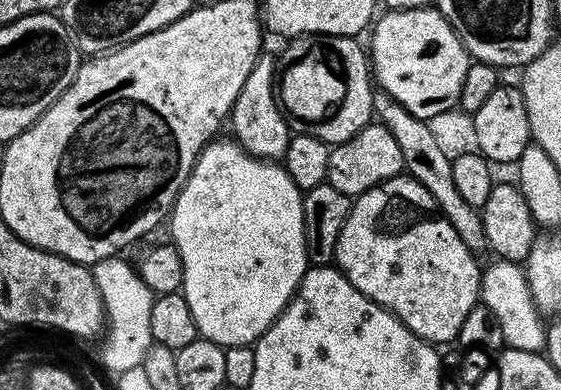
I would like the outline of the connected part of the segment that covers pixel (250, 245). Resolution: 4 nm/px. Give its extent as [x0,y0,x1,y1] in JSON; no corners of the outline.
[168,141,308,348]

